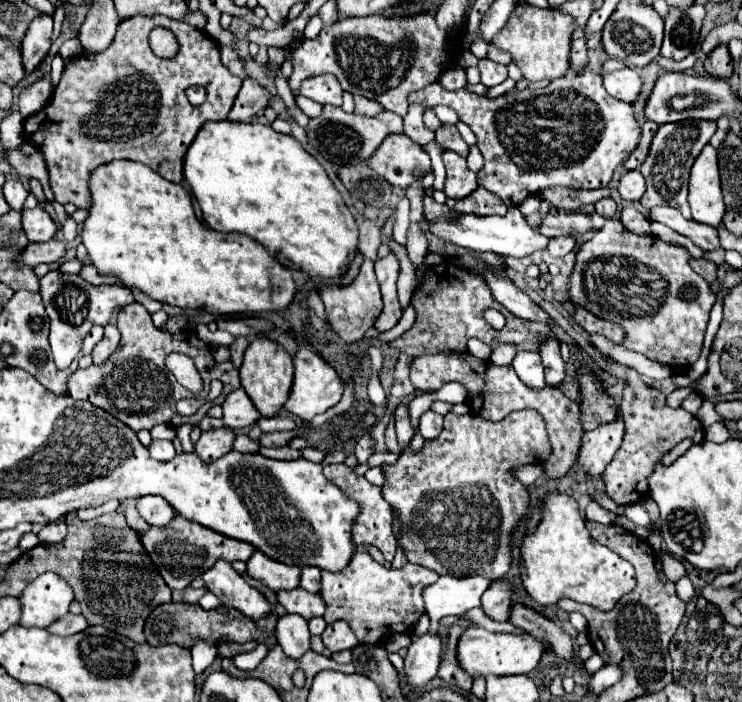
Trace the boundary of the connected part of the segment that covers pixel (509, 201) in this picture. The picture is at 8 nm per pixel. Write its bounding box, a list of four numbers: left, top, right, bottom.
[408,69,640,207]

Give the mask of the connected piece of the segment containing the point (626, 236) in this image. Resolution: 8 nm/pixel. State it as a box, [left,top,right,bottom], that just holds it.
[568,217,716,367]

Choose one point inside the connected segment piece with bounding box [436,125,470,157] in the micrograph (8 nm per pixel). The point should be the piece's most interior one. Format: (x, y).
(447, 136)

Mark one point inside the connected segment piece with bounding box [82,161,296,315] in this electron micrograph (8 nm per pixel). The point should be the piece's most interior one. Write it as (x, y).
(141, 228)

